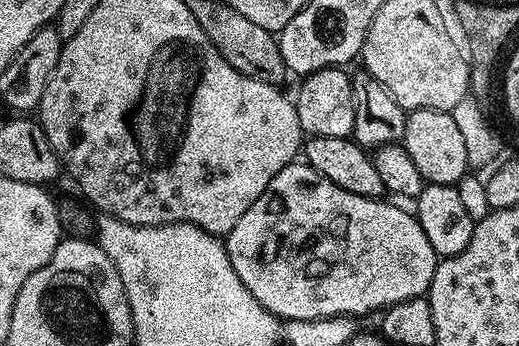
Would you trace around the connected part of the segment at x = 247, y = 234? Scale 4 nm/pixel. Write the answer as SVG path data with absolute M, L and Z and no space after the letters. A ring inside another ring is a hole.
M294 161L288 163L267 185L265 192L257 198L255 205L235 221L235 229L231 229L229 234L224 236L225 252L229 254L231 269L243 281L245 288L267 309L270 313L284 321L286 319L330 319L336 315L346 315L350 317L360 317L359 315L369 315L372 311L376 313L384 312L386 307L395 305L399 301L408 299L420 299L429 290L429 282L435 273L439 262L439 256L431 249L431 241L427 241L427 233L417 224L416 214L404 211L401 207L396 207L393 203L385 203L384 198L372 199L371 197L359 197L359 193L347 193L347 189L339 189L327 177L323 177L315 168L310 167L304 161Z

